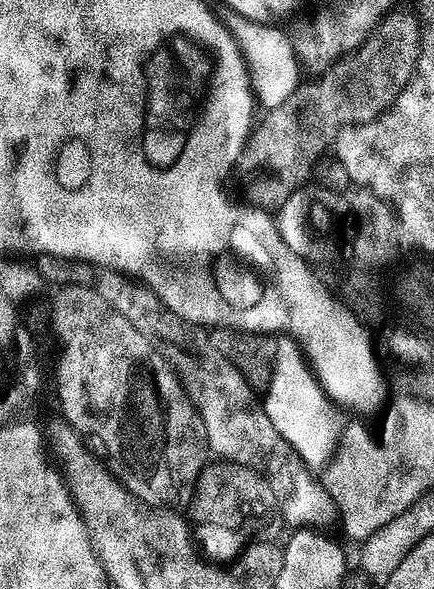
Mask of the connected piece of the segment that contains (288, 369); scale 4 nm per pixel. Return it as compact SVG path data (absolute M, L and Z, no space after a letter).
M276 338L274 372L263 395L262 408L266 416L270 416L270 424L278 428L282 440L286 440L286 444L290 444L294 452L298 452L298 456L309 468L323 467L332 457L342 429L341 411L320 387L299 342L294 338Z

